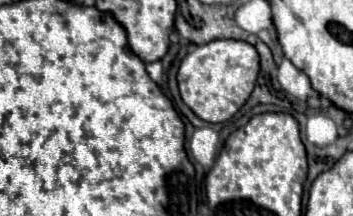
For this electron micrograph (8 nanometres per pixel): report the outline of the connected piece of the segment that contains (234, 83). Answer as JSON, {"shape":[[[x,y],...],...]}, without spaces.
{"shape":[[[212,40],[196,46],[180,64],[178,90],[184,104],[206,122],[230,120],[248,100],[258,76],[258,52],[248,42]]]}

